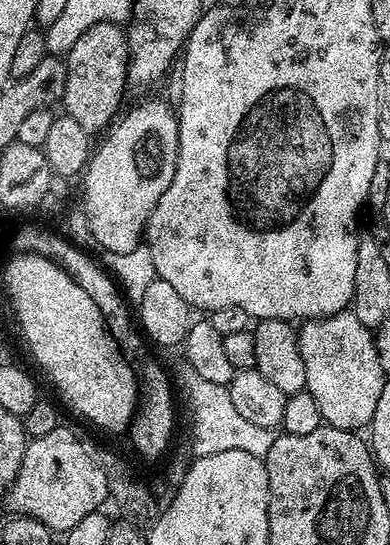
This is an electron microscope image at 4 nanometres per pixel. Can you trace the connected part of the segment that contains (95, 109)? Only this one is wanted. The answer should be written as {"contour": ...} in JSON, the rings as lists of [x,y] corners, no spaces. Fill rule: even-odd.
{"contour":[[[98,23],[94,27],[90,27],[90,31],[86,31],[86,35],[82,35],[82,39],[78,39],[78,43],[74,43],[74,47],[70,47],[70,51],[66,55],[66,87],[62,98],[63,112],[70,119],[75,119],[90,135],[96,135],[99,129],[101,131],[107,130],[117,120],[118,114],[121,112],[120,104],[124,101],[124,95],[126,96],[130,41],[125,30],[124,33],[122,30],[120,25]]]}

